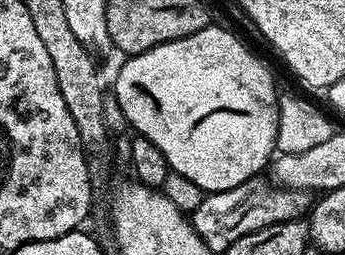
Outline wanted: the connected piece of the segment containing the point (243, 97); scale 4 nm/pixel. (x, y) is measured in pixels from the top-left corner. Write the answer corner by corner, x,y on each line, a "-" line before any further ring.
210,23
205,28
195,31
195,35
187,35
183,39
175,39
162,45
156,45
142,53
126,56
124,60
121,70
117,73
117,78
113,81
113,93
117,96
117,105
121,108
122,115
129,120
134,134
151,139
151,143
155,143
155,147
159,147
159,151
163,153
163,159
167,159
172,172
183,175
186,179
191,179
191,183
195,183
195,187
199,187
204,193
218,193
219,191
231,191
240,185
250,184
260,174
257,172
265,164
265,168
270,164
277,149
277,132
279,131
277,85
273,82
272,71
231,30
224,29
223,26
216,25
216,23

